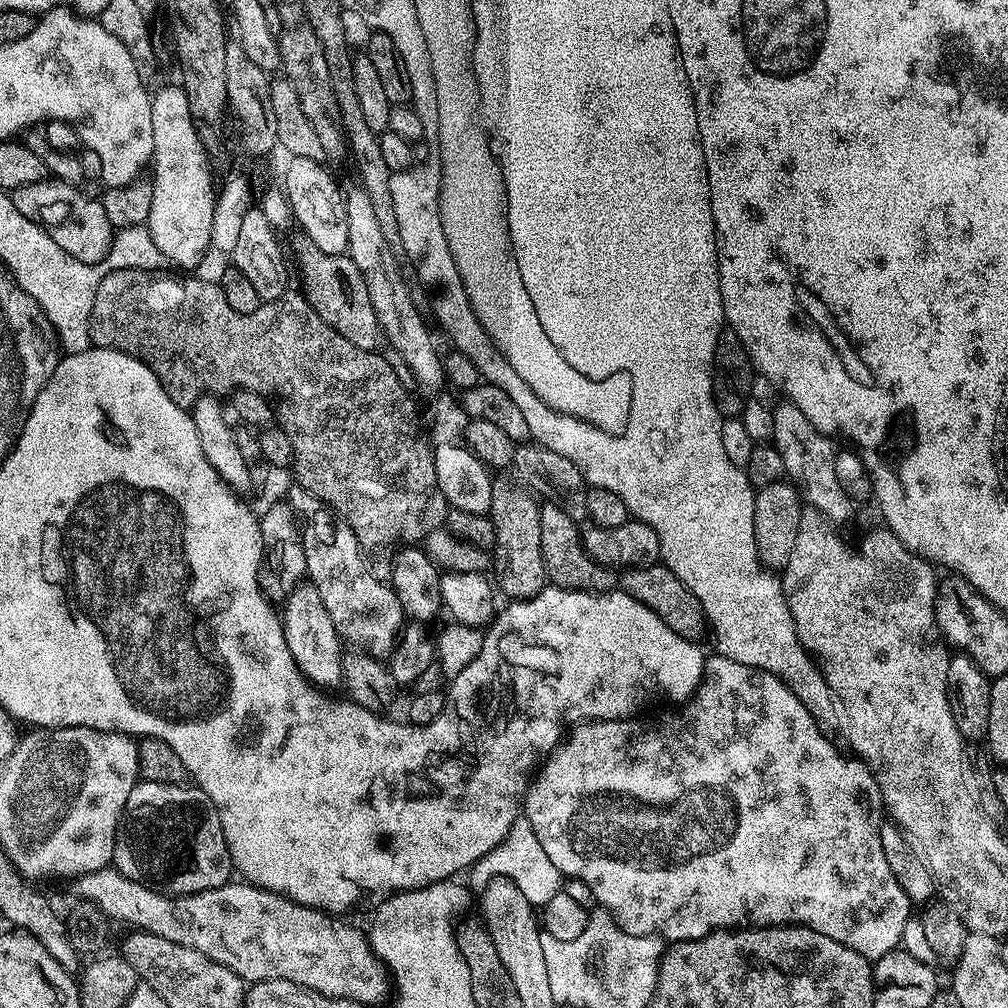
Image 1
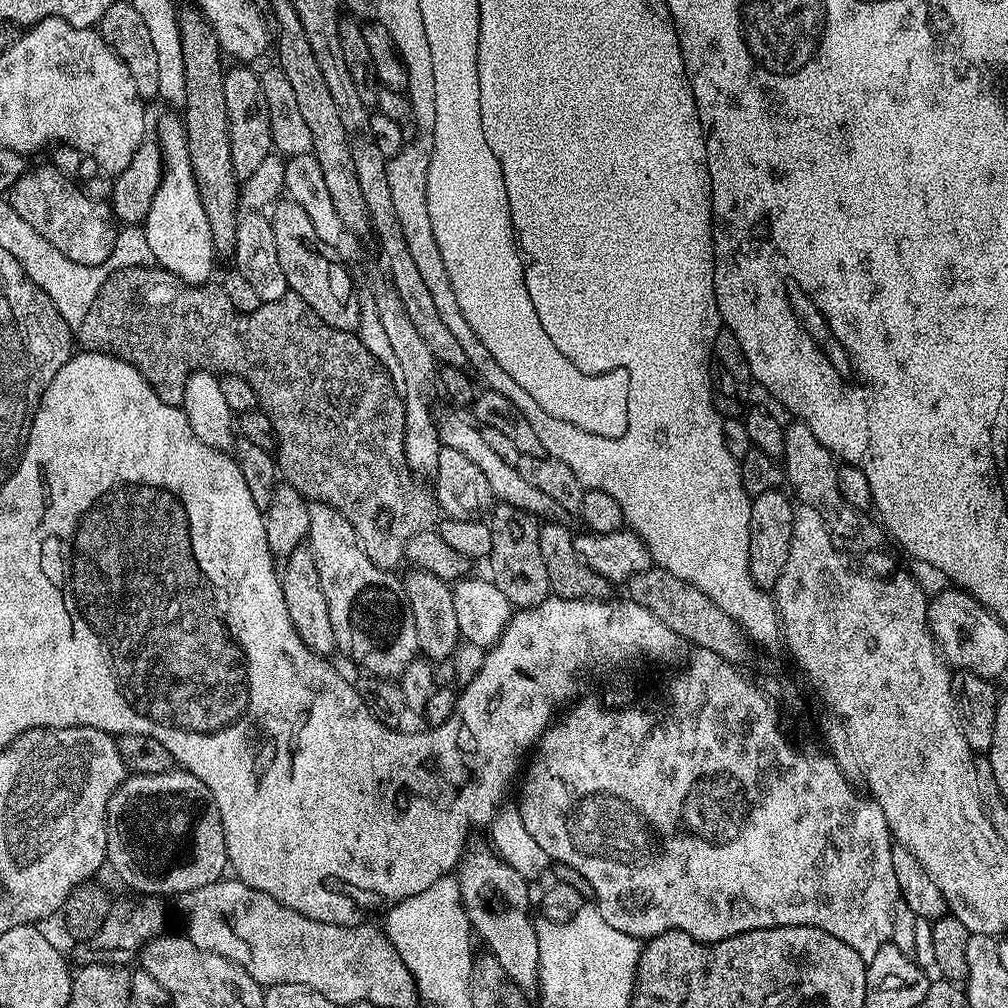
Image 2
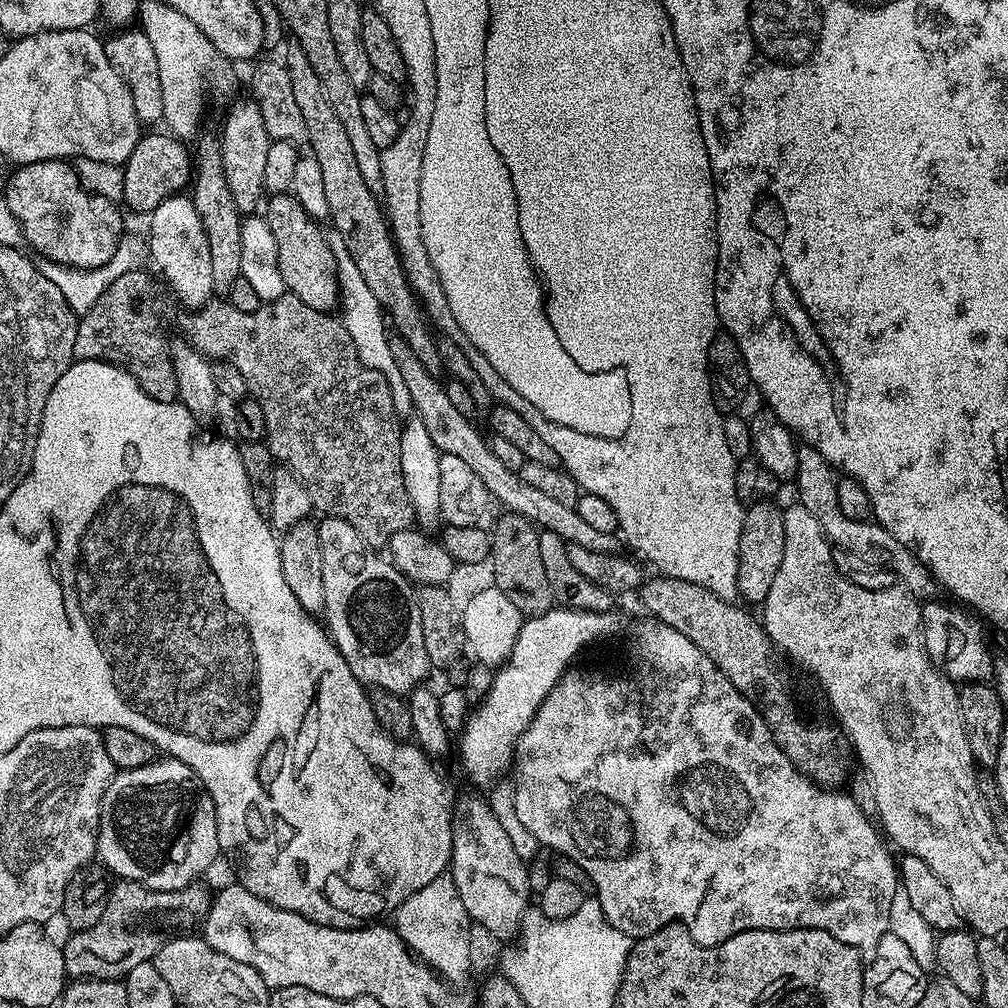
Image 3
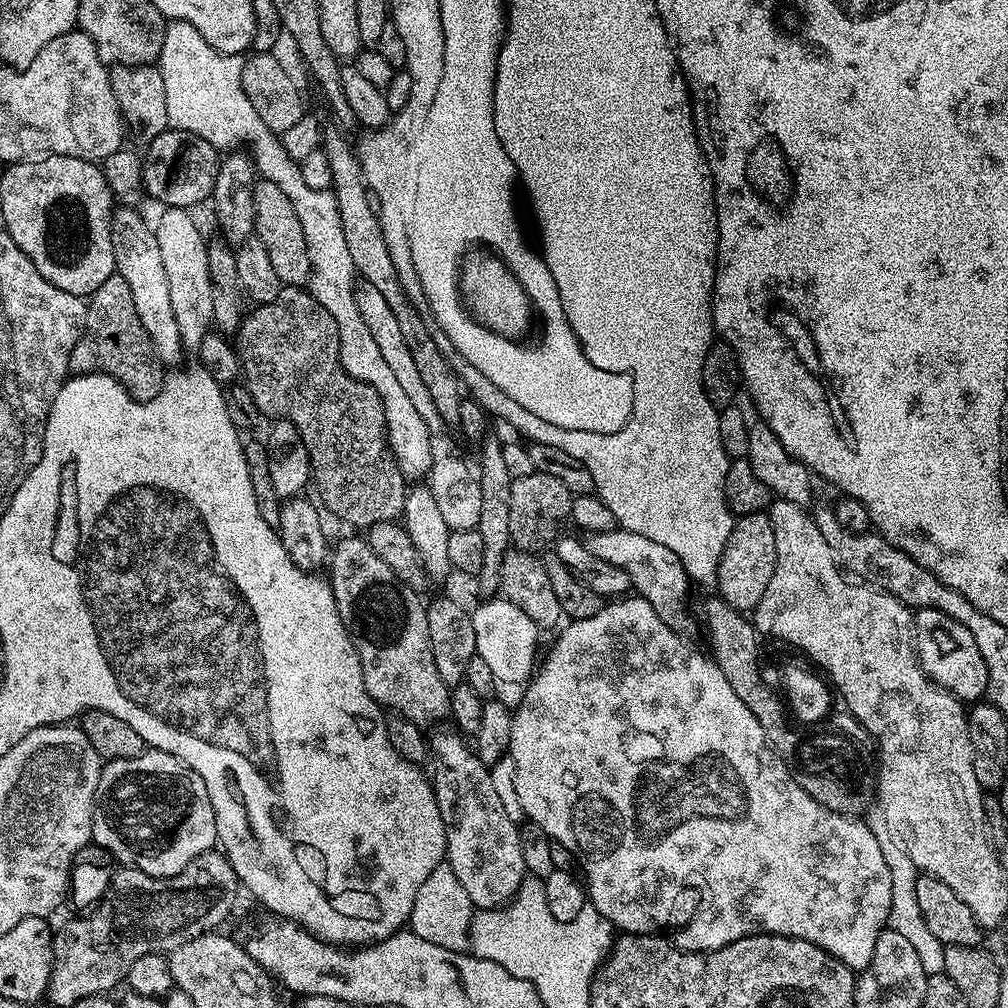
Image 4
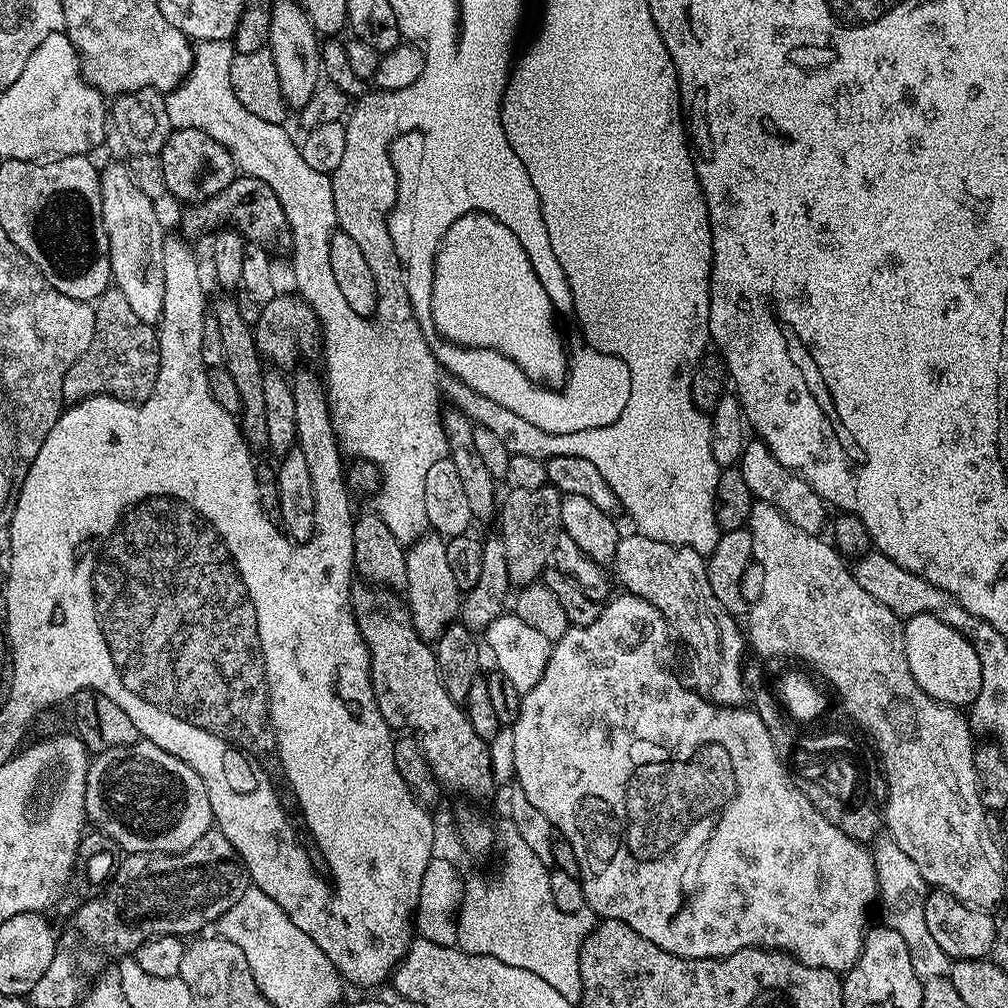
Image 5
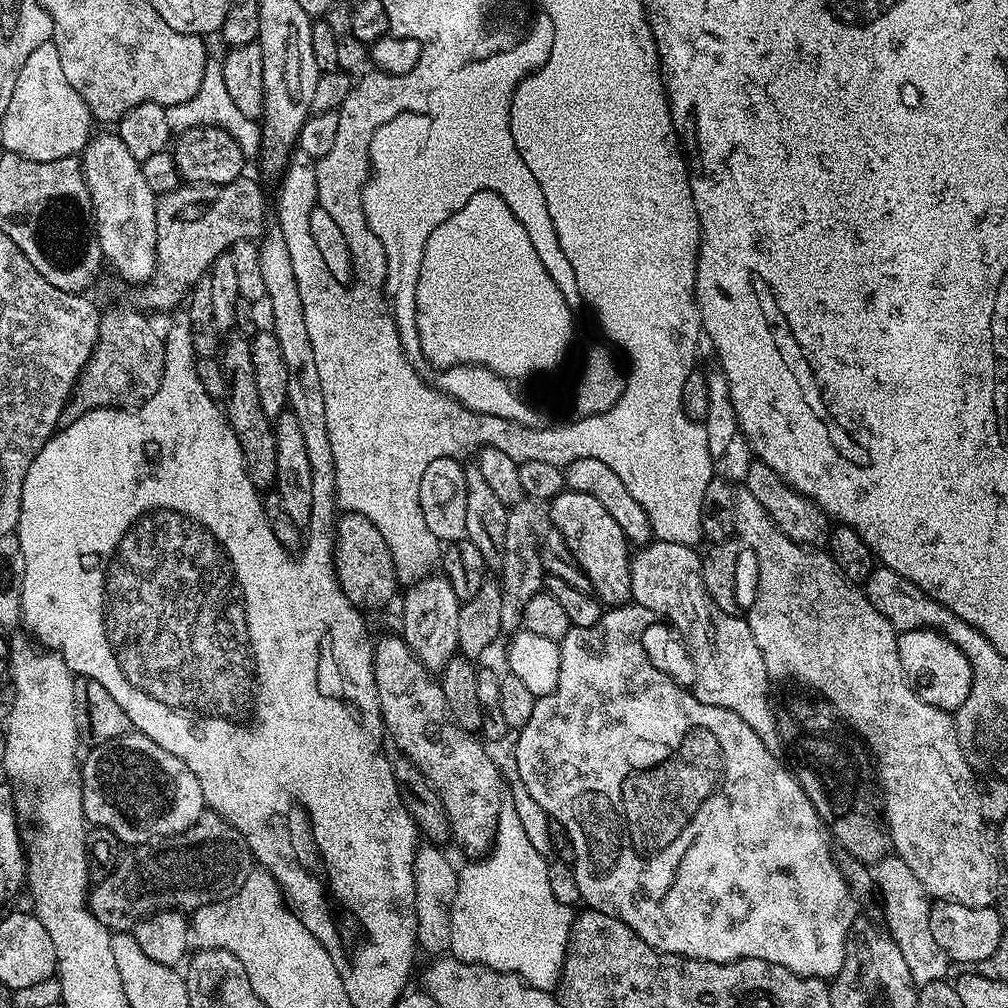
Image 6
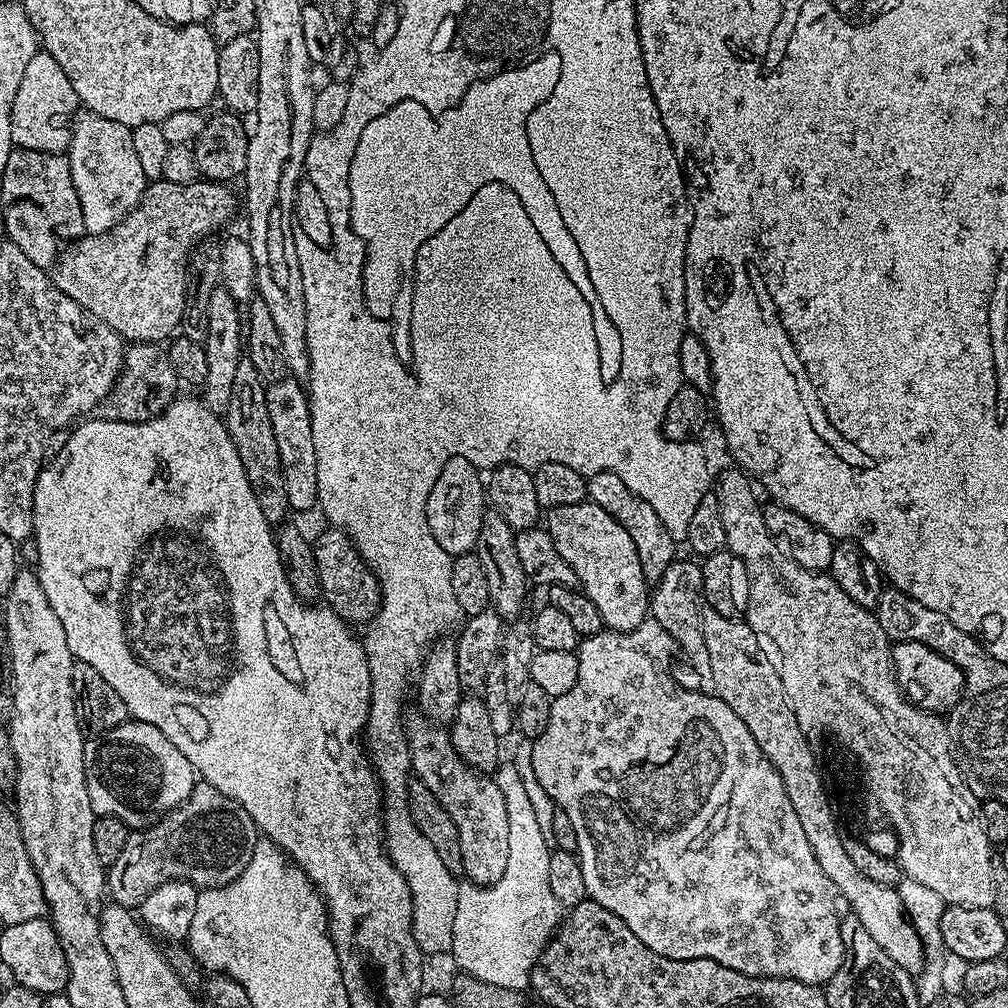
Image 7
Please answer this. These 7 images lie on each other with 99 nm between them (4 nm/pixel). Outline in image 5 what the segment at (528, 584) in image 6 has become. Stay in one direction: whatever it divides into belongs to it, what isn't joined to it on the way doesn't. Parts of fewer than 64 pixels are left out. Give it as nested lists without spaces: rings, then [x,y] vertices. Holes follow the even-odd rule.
[[[545,486],[538,490],[512,488],[509,496],[503,497],[498,508],[498,537],[505,544],[506,567],[512,586],[523,586],[543,577],[544,569],[549,567],[554,538],[560,533],[560,498],[557,488]]]

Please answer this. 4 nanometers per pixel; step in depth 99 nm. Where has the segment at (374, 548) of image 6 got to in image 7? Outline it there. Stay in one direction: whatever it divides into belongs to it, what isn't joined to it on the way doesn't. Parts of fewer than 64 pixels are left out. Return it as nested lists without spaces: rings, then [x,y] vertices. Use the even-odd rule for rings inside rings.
[[[331,526],[325,527],[325,529],[325,532],[318,533],[311,541],[323,599],[326,601],[327,607],[331,608],[334,614],[338,614],[338,618],[342,618],[345,624],[349,626],[356,626],[355,624],[371,625],[373,618],[380,610],[381,594],[378,578],[368,569],[368,563],[361,558],[360,551],[352,545],[352,540],[344,531]]]

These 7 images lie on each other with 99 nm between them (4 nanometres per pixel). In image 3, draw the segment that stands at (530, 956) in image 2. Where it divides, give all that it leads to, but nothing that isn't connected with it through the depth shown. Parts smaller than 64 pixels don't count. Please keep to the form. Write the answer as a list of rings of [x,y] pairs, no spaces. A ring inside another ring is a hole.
[[[481,796],[455,797],[452,806],[452,863],[450,875],[454,886],[458,886],[458,894],[462,894],[462,906],[466,906],[468,916],[473,925],[485,928],[492,936],[504,940],[515,937],[520,931],[524,913],[530,907],[530,891],[527,880],[528,864],[514,850],[506,830],[502,830],[502,822],[494,816],[494,810],[487,799]]]

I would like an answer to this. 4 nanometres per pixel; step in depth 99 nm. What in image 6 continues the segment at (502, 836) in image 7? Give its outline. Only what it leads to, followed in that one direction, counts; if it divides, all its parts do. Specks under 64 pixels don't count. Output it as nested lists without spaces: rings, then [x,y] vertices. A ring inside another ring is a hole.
[[[403,635],[377,639],[372,657],[387,739],[396,743],[400,751],[397,753],[403,759],[414,762],[414,766],[422,770],[438,798],[442,798],[442,806],[446,806],[446,814],[450,818],[452,840],[460,843],[468,858],[487,856],[496,840],[498,814],[506,798],[499,766],[483,748],[485,745],[453,720],[439,679],[422,666]]]

